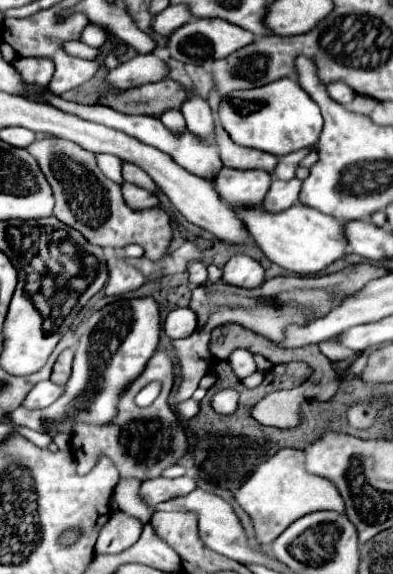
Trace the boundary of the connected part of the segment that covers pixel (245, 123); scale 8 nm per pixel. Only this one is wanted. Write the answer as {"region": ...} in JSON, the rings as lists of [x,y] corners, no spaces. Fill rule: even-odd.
{"region":[[[280,78],[260,88],[236,90],[222,96],[218,106],[218,120],[228,136],[248,148],[260,148],[274,156],[286,156],[306,146],[314,146],[322,132],[320,106],[300,88],[294,78]]]}

